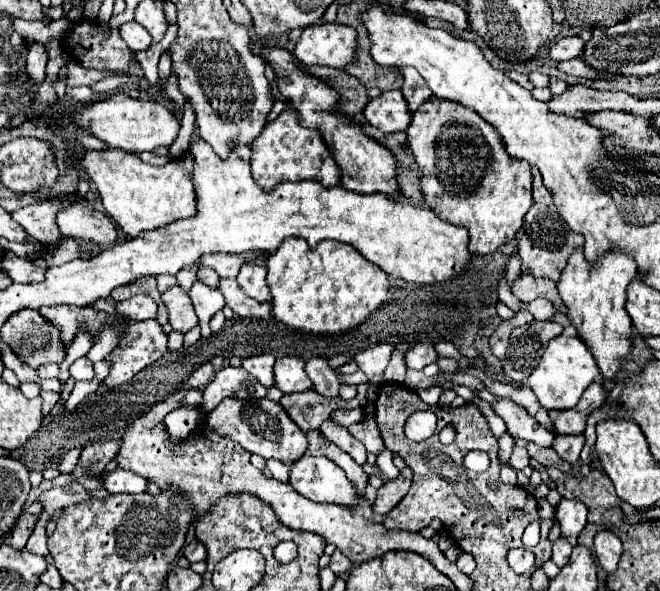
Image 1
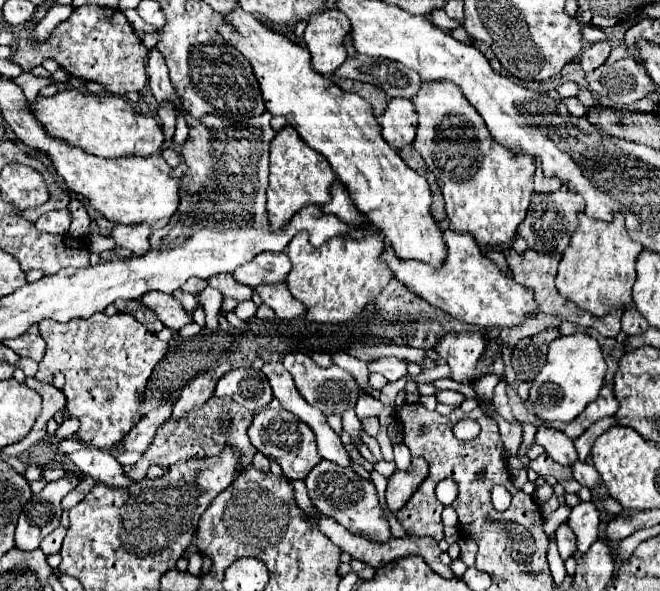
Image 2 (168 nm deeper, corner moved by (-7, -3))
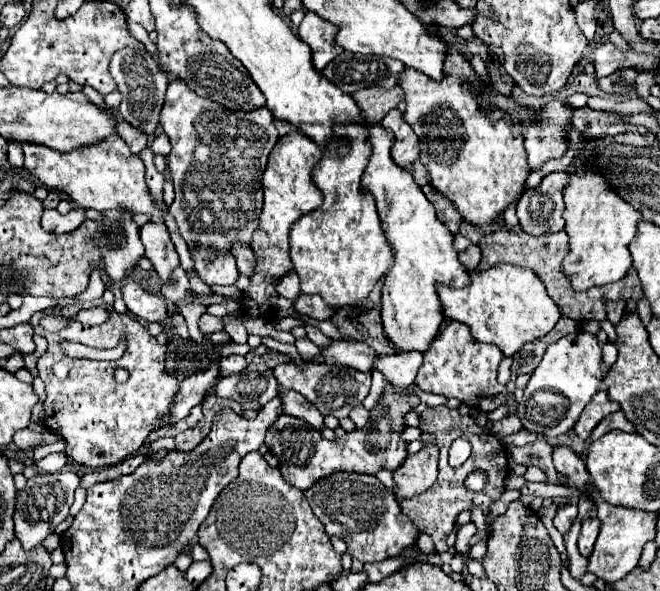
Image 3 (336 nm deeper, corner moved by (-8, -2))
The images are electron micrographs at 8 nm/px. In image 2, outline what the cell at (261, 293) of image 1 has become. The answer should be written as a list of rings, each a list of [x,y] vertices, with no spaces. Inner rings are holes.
[[[284,283],[262,285],[262,287],[256,287],[256,291],[260,293],[262,301],[274,309],[276,317],[280,319],[296,319],[306,313],[304,303],[296,301]]]

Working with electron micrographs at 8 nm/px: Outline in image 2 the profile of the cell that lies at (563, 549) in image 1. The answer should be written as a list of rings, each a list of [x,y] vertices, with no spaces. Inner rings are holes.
[[[564,521],[558,531],[556,531],[556,543],[558,543],[558,551],[562,555],[562,559],[568,559],[570,555],[576,553],[576,537],[568,525],[568,521]]]

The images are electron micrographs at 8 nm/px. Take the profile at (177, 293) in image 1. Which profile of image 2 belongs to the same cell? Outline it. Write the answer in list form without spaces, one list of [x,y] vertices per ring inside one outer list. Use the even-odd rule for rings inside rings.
[[[152,291],[152,293],[146,293],[144,297],[140,297],[140,303],[142,303],[144,307],[152,309],[152,311],[158,315],[158,319],[160,319],[166,327],[170,327],[170,329],[174,329],[174,331],[182,329],[186,323],[192,321],[190,315],[182,309],[180,301],[176,301],[172,295]]]

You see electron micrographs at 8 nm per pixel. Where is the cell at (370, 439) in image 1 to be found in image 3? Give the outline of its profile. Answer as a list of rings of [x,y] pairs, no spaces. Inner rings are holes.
[[[357,406],[357,408],[353,408],[353,410],[351,410],[349,418],[355,422],[355,426],[357,426],[357,428],[363,428],[363,426],[369,422],[369,412],[367,412],[363,406]]]

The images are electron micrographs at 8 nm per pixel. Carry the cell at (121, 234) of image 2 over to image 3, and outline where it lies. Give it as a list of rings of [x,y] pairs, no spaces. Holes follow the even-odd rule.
[[[147,222],[139,228],[139,236],[141,242],[145,246],[145,256],[151,260],[151,264],[155,266],[161,284],[169,286],[175,284],[173,282],[173,270],[179,266],[179,256],[175,252],[175,246],[169,238],[169,230],[165,224],[155,224],[155,222]]]

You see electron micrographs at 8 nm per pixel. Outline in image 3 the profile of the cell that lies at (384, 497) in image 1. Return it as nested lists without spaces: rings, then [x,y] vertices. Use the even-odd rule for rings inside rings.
[[[423,446],[417,454],[407,456],[401,468],[393,470],[393,480],[395,480],[393,494],[399,502],[421,494],[435,484],[439,474],[437,456],[439,450],[435,446]]]

